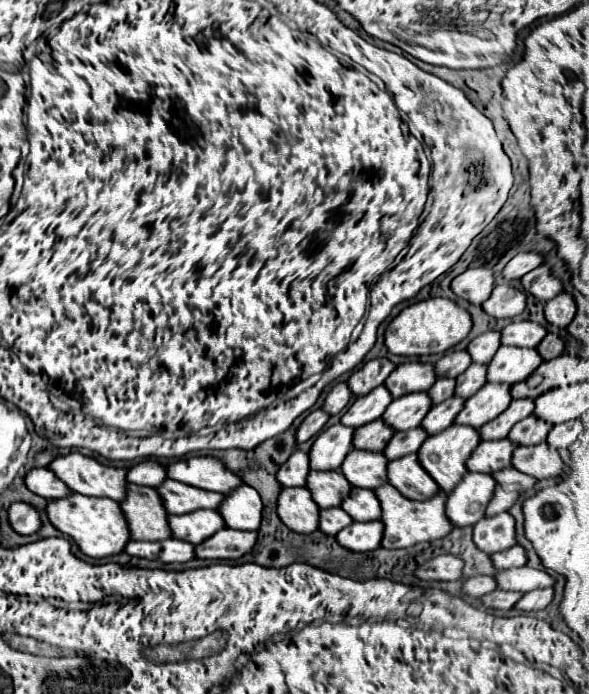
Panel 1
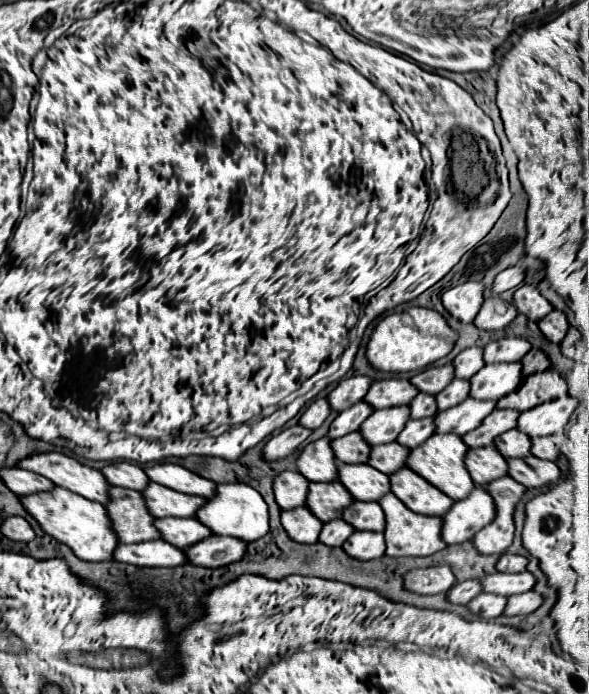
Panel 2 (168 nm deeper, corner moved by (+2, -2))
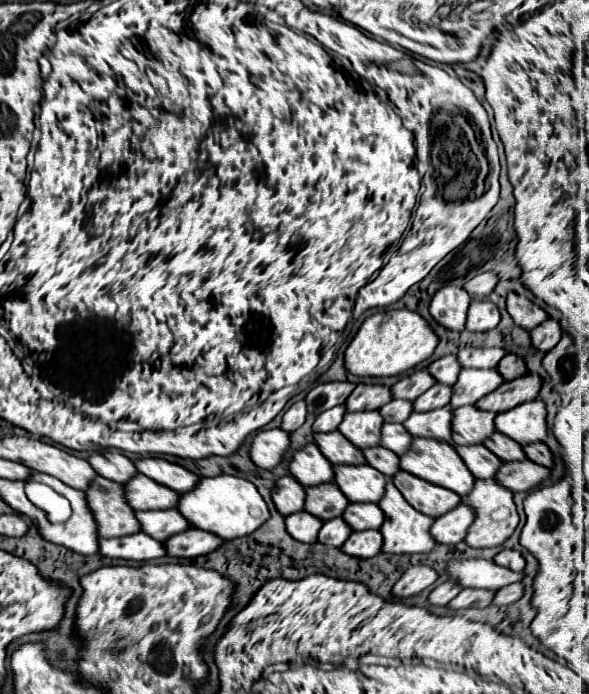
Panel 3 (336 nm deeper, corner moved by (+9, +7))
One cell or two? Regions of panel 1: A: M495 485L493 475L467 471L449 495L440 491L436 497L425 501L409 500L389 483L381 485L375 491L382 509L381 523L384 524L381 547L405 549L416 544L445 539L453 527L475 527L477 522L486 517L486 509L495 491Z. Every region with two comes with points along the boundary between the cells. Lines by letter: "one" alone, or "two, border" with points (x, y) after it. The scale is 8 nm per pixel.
A: two, border (446, 495), (443, 511), (446, 518), (454, 526)

